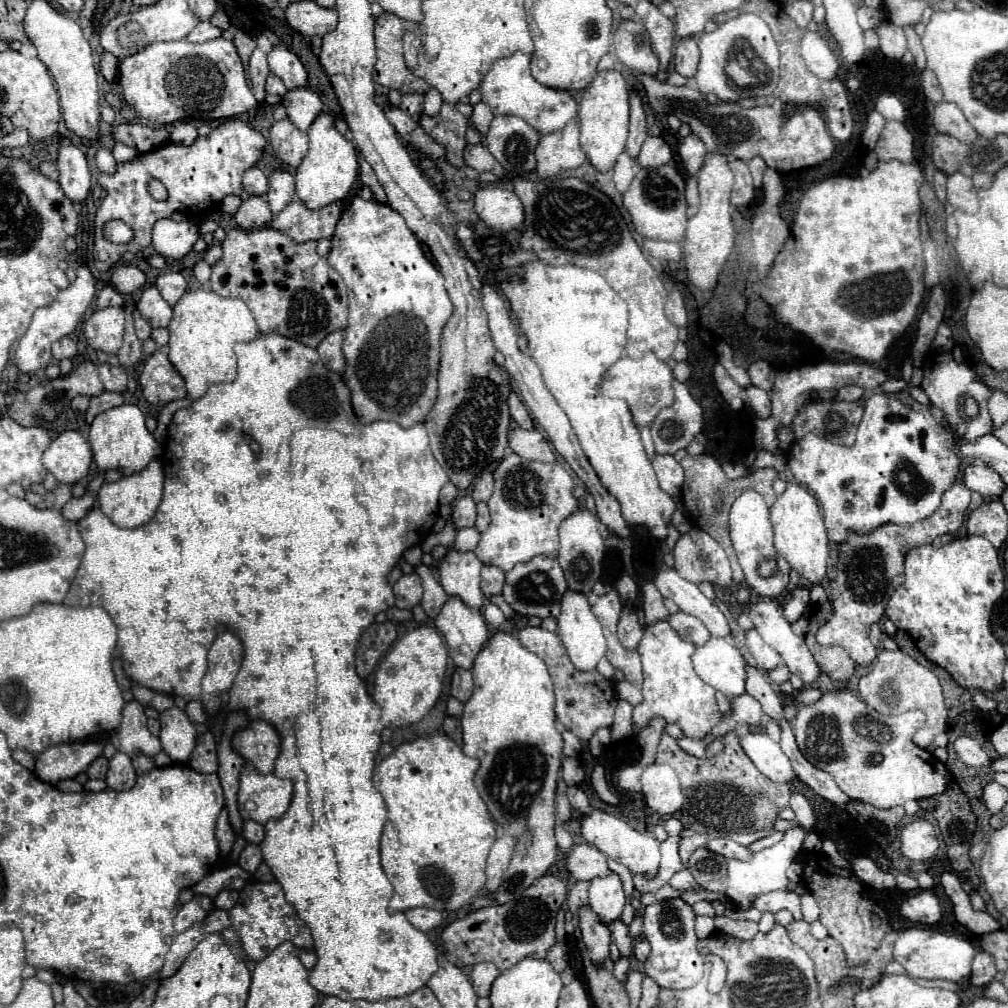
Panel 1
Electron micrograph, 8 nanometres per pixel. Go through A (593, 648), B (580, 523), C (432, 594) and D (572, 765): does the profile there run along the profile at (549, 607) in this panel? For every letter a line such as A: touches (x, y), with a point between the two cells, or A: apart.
A: touches (560, 603)
B: touches (562, 571)
C: apart
D: apart

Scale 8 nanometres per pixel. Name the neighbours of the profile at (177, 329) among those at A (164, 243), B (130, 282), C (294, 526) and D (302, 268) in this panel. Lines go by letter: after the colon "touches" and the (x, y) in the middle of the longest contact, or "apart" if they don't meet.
A: apart
B: apart
C: touches (237, 367)
D: touches (240, 299)

